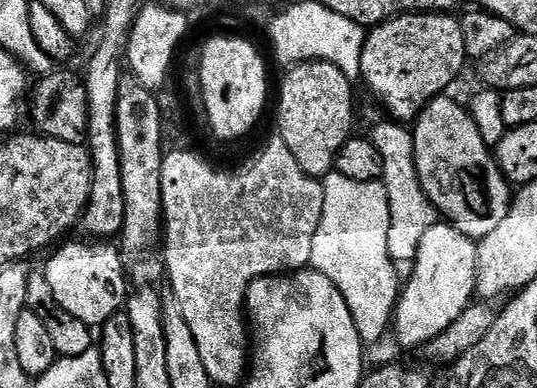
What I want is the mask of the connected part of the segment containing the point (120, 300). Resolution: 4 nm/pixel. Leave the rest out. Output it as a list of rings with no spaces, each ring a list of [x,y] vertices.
[[[80,240],[73,244],[61,243],[55,249],[57,252],[49,258],[48,265],[43,265],[42,271],[54,289],[58,306],[62,306],[66,314],[74,314],[74,318],[89,326],[103,326],[112,315],[125,307],[130,280],[126,270],[124,274],[125,257],[115,243],[88,243],[92,244],[83,244]]]

